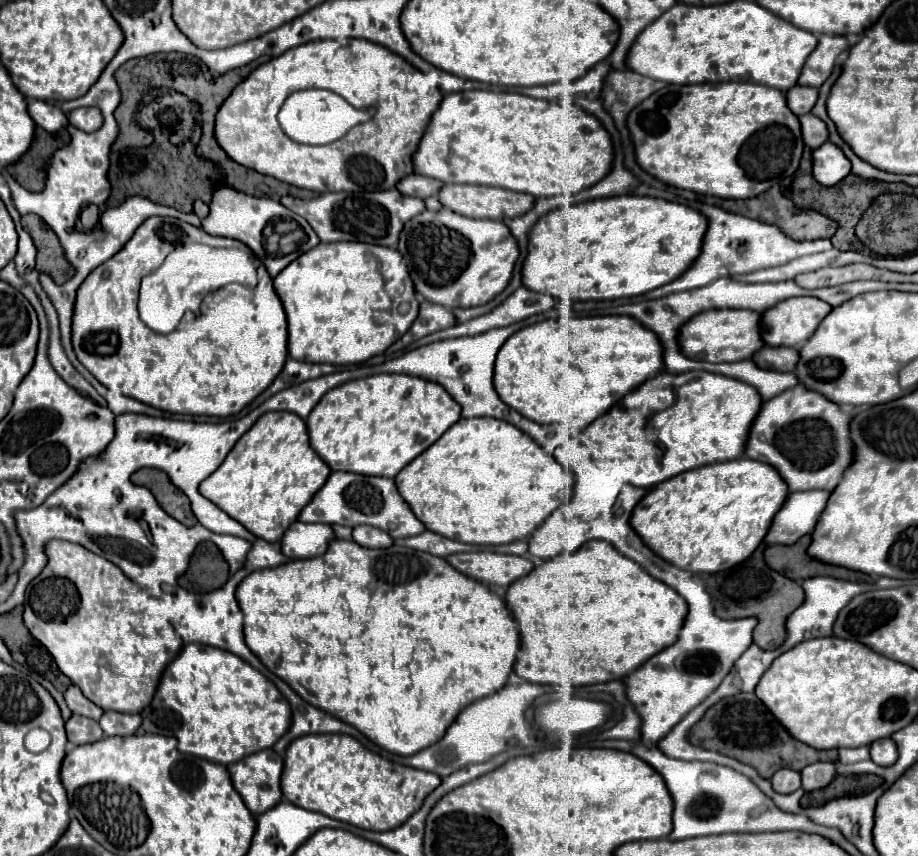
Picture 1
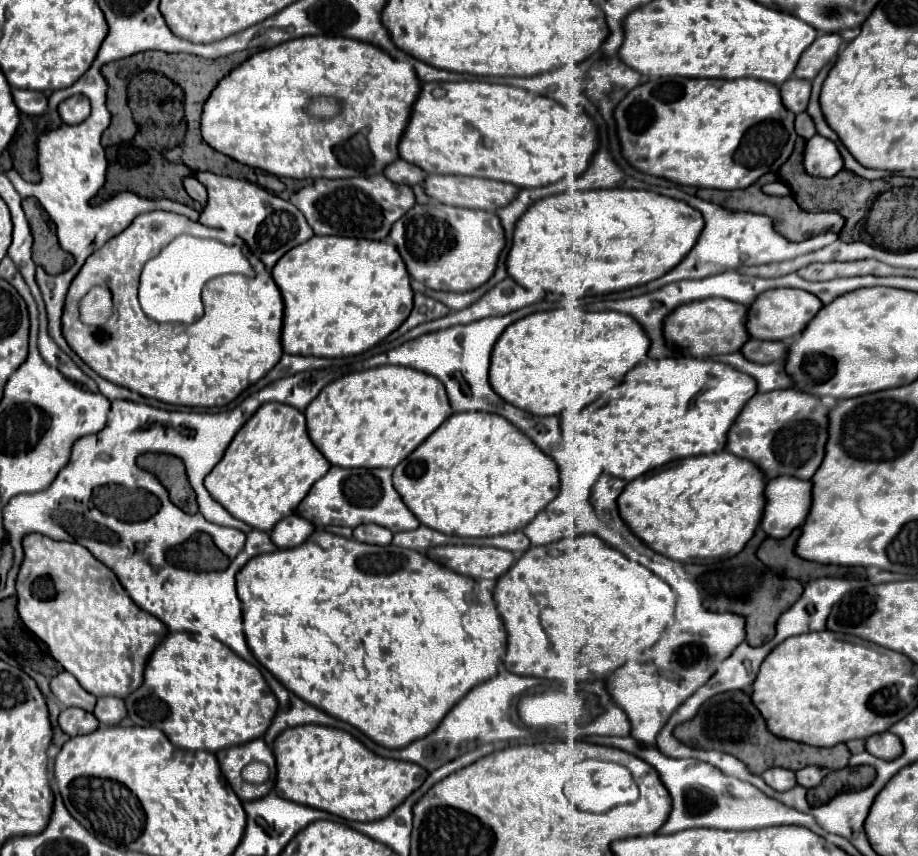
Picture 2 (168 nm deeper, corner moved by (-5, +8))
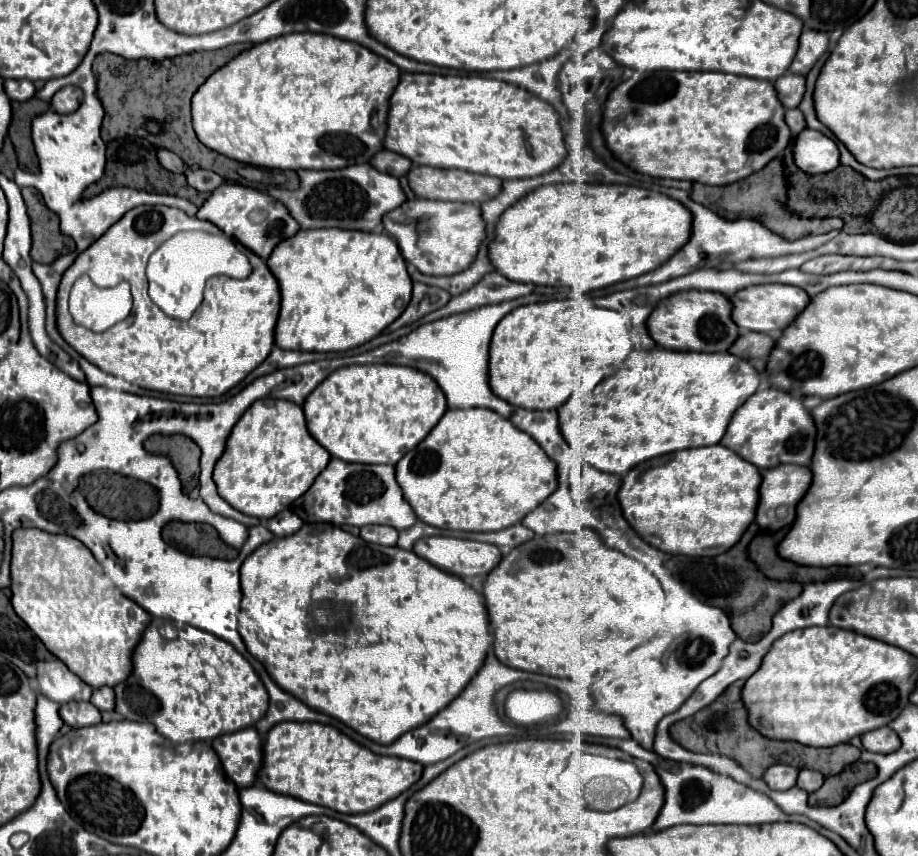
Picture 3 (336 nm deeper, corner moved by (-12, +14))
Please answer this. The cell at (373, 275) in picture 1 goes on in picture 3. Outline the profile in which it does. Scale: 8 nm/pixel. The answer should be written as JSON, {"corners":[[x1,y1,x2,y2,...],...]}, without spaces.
{"corners":[[320,228,300,230,268,260,282,292,276,346,306,352,344,352,366,344,410,304,412,280,388,234]]}

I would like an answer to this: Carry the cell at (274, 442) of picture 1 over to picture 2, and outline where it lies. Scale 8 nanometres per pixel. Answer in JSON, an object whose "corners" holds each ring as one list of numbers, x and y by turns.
{"corners":[[267,402,235,434,225,456,207,474,205,488,237,520,271,532,281,518,295,512,309,488,325,476,329,466,307,436,303,412,287,404]]}

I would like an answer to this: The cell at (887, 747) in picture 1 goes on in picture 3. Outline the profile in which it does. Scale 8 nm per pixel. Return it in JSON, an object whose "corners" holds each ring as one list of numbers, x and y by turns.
{"corners":[[888,726,884,728,878,728,878,730,872,730,872,732,866,732,862,736,862,746,870,752,880,752,880,754,890,754,890,752,896,752,900,748,900,738,894,730,890,730]]}

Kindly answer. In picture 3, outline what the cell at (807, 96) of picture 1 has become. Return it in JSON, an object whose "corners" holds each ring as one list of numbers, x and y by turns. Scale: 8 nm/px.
{"corners":[[788,72,774,82,774,88,778,92,780,102,786,108,798,108,804,98,804,92,806,92,806,78]]}

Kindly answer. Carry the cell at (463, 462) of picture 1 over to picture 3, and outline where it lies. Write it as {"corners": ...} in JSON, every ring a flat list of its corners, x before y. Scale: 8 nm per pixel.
{"corners":[[488,408,448,410,436,430,396,464,396,478,418,520,430,526,464,532,494,532,518,524,558,488,556,464,540,450,536,440,518,430,508,418]]}

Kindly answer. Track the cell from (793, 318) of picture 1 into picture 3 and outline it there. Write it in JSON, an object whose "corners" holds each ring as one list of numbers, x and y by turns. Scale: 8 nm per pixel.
{"corners":[[764,284,764,286,750,286,740,290,738,294,732,296,734,310,732,310,732,320,742,328,742,330,752,330,752,332,764,332,764,334,778,334,784,328,788,328,796,316,810,304,810,296,798,288,798,286,788,286,788,284]]}

